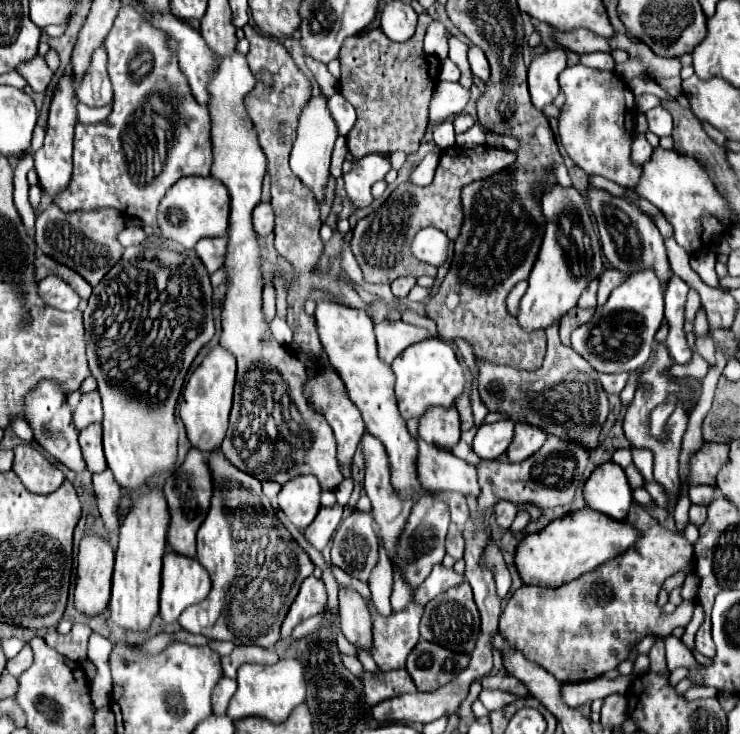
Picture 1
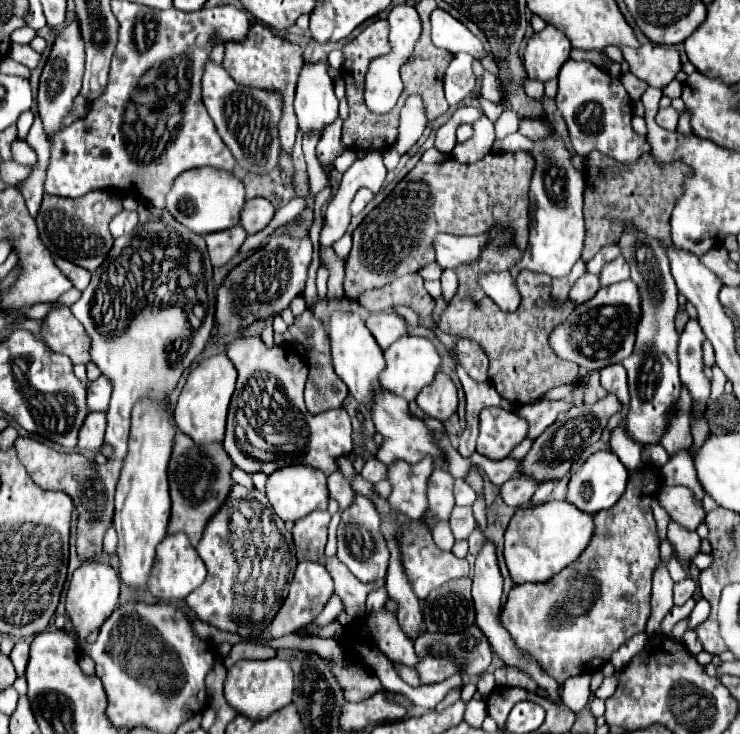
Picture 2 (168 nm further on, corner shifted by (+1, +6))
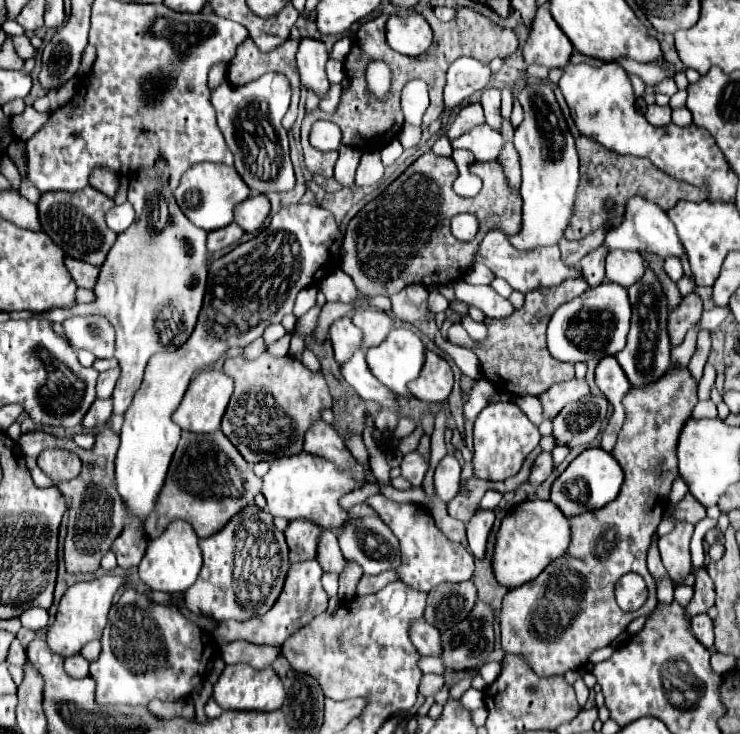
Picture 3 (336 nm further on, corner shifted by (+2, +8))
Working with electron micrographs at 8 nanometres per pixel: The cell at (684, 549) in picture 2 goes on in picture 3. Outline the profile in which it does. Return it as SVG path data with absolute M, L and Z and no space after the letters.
M692 568L692 574L696 576L694 584L694 598L688 606L684 606L684 612L688 618L706 612L710 606L714 606L714 584L704 568Z

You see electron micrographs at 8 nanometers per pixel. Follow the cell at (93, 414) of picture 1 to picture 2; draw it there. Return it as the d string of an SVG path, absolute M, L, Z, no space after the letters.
M99 376L95 382L89 384L89 390L87 390L87 404L89 404L89 410L95 412L105 412L107 406L109 406L109 398L111 398L111 380L107 380L107 376Z

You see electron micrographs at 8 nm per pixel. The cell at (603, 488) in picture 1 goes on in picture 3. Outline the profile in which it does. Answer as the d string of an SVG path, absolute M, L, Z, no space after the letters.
M590 448L590 450L584 450L576 460L572 460L570 466L556 478L556 482L552 484L550 500L568 518L572 518L580 512L598 510L606 506L608 502L612 502L618 496L622 482L624 482L624 472L620 464L616 462L616 458L602 448Z

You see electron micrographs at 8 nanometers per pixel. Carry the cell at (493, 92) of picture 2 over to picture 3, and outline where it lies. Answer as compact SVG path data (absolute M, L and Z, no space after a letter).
M490 88L488 92L482 92L482 106L484 106L484 114L486 114L486 124L490 124L492 128L500 128L500 90L498 88Z

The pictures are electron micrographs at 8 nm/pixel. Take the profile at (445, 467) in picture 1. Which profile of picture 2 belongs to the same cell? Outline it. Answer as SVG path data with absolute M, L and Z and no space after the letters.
M381 388L381 392L375 390L375 398L373 398L369 410L371 410L371 420L373 420L375 428L377 428L377 432L385 436L383 446L381 446L381 448L377 450L377 454L375 454L383 464L395 464L397 460L403 460L403 462L407 462L407 464L415 464L415 462L419 462L423 456L429 454L429 456L433 456L435 464L441 466L441 460L443 460L443 458L441 458L441 450L439 450L437 444L433 442L431 432L425 428L423 420L415 418L415 416L409 412L407 400L403 400L401 396L393 394L393 392L385 390L385 388Z

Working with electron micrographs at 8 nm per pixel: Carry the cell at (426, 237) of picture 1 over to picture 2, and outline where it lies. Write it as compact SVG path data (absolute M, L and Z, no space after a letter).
M487 232L479 236L451 236L439 234L435 238L435 252L437 264L441 268L459 268L459 266L473 266L481 252L487 246Z

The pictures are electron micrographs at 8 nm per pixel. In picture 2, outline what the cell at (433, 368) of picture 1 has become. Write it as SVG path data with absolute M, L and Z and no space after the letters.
M403 336L397 342L393 342L385 352L385 368L379 374L379 382L383 388L403 396L407 402L413 402L417 398L417 394L421 392L423 386L431 384L433 376L437 374L439 366L441 366L441 358L433 346L431 340L421 338L421 336Z

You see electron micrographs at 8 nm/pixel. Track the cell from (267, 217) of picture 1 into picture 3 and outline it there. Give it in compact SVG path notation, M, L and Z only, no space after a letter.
M256 194L246 198L244 202L240 202L234 210L234 222L238 222L246 232L254 232L258 228L262 228L264 220L270 214L270 202L264 194Z

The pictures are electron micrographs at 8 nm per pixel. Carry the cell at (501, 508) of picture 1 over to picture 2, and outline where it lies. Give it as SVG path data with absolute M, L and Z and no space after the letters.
M517 476L501 486L501 498L505 500L507 506L521 508L531 502L531 496L535 494L537 486L539 482L531 476Z

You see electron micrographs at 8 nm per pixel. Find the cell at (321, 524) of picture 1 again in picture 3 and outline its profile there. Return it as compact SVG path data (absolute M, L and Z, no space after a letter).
M306 518L292 520L288 528L284 530L288 548L290 548L290 562L304 562L316 558L318 538L322 534L322 528Z

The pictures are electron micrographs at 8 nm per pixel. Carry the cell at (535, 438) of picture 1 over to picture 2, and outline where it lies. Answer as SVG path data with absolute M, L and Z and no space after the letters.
M537 400L531 404L525 404L517 410L519 416L523 416L529 422L529 438L537 438L543 430L547 430L561 412L567 412L575 402L573 400Z

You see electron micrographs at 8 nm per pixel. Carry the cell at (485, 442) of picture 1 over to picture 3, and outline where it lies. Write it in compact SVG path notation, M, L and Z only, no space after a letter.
M512 402L488 404L474 422L474 458L472 466L476 478L484 480L506 480L516 476L522 468L526 456L538 446L540 432L528 420L528 416Z

